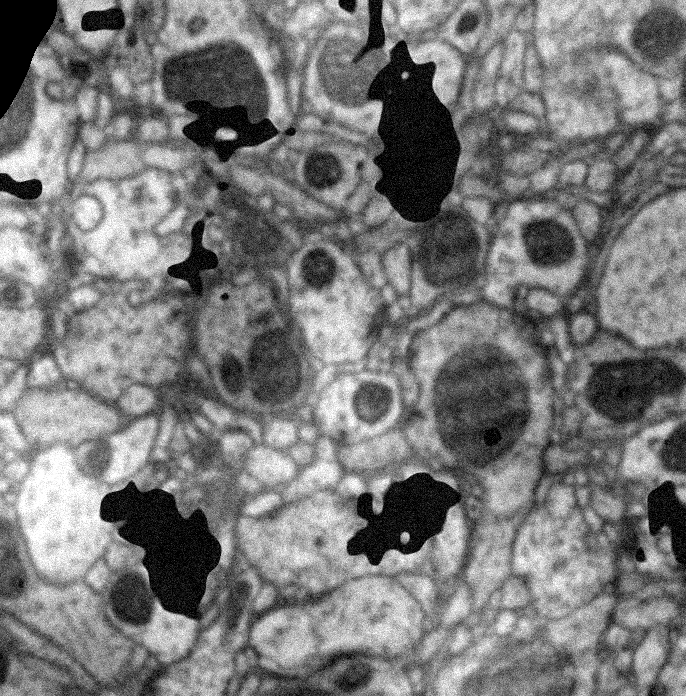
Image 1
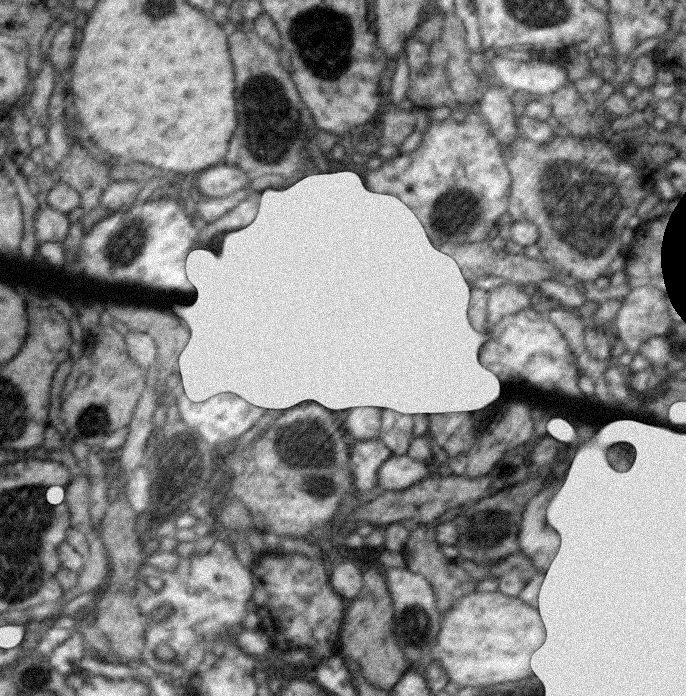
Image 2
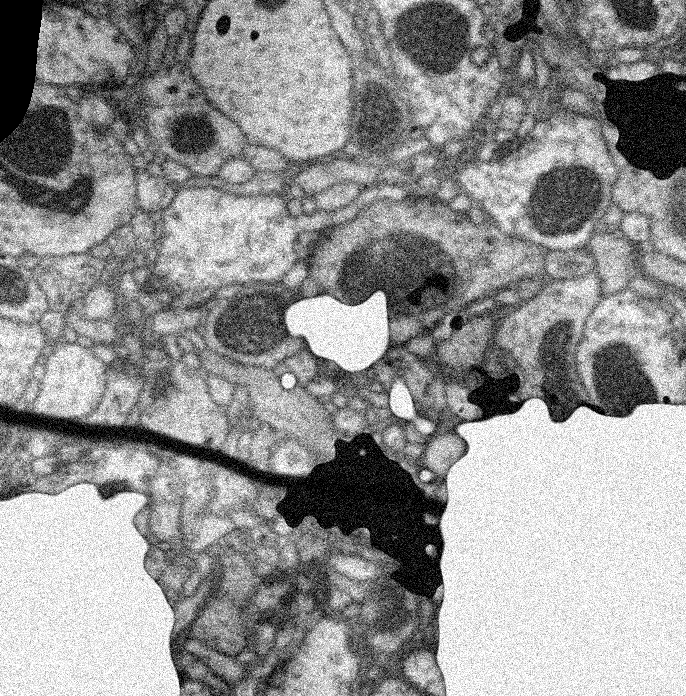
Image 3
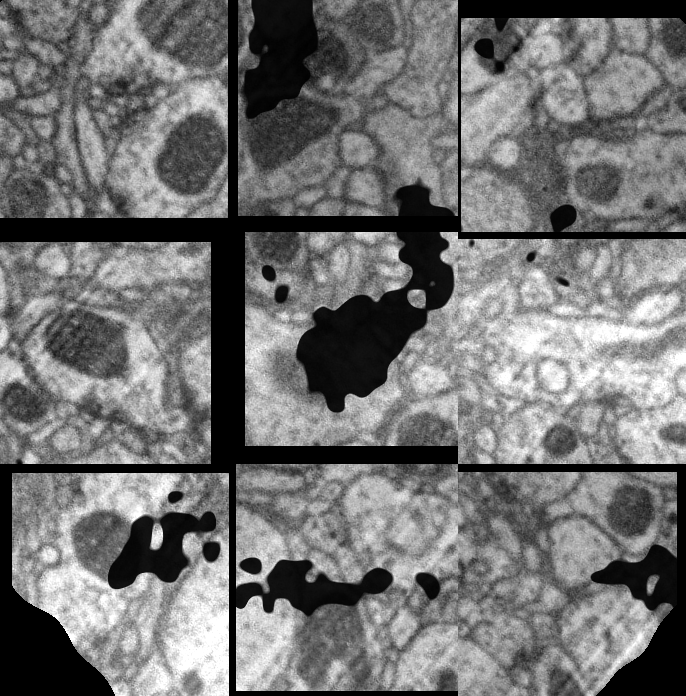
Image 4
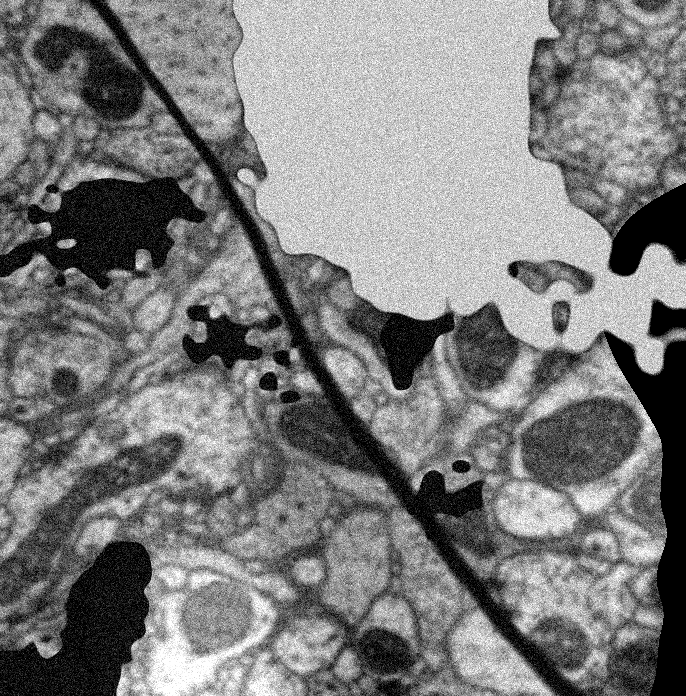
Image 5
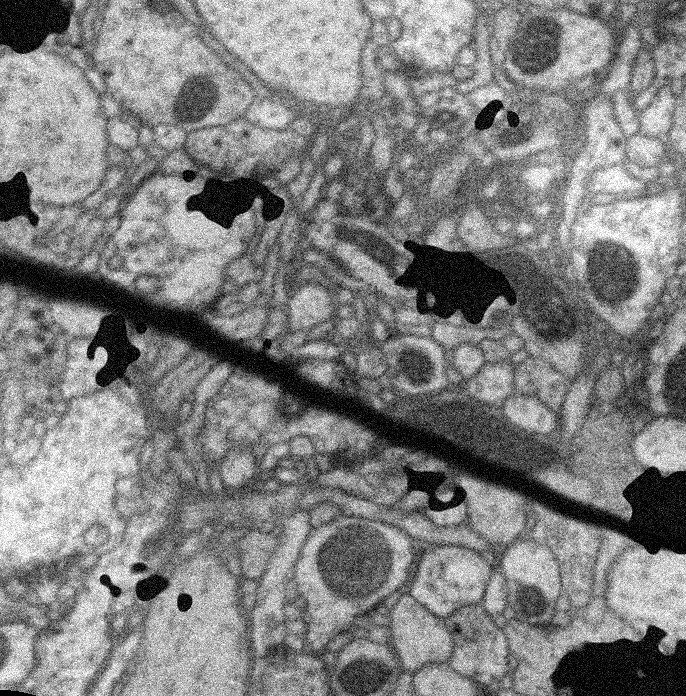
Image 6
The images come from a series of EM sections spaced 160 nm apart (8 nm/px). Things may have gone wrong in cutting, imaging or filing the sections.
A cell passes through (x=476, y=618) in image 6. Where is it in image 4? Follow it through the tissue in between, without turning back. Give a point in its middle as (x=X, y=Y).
(x=586, y=38)

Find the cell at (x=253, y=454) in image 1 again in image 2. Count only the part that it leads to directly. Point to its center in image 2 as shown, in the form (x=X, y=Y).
(x=397, y=431)

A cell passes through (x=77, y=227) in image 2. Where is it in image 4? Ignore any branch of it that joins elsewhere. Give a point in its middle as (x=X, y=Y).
(x=404, y=539)

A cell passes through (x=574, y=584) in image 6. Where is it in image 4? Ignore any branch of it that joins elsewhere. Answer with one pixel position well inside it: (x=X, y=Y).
(x=435, y=21)

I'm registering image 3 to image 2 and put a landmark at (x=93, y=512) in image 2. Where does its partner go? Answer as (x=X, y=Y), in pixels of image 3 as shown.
(x=185, y=510)

